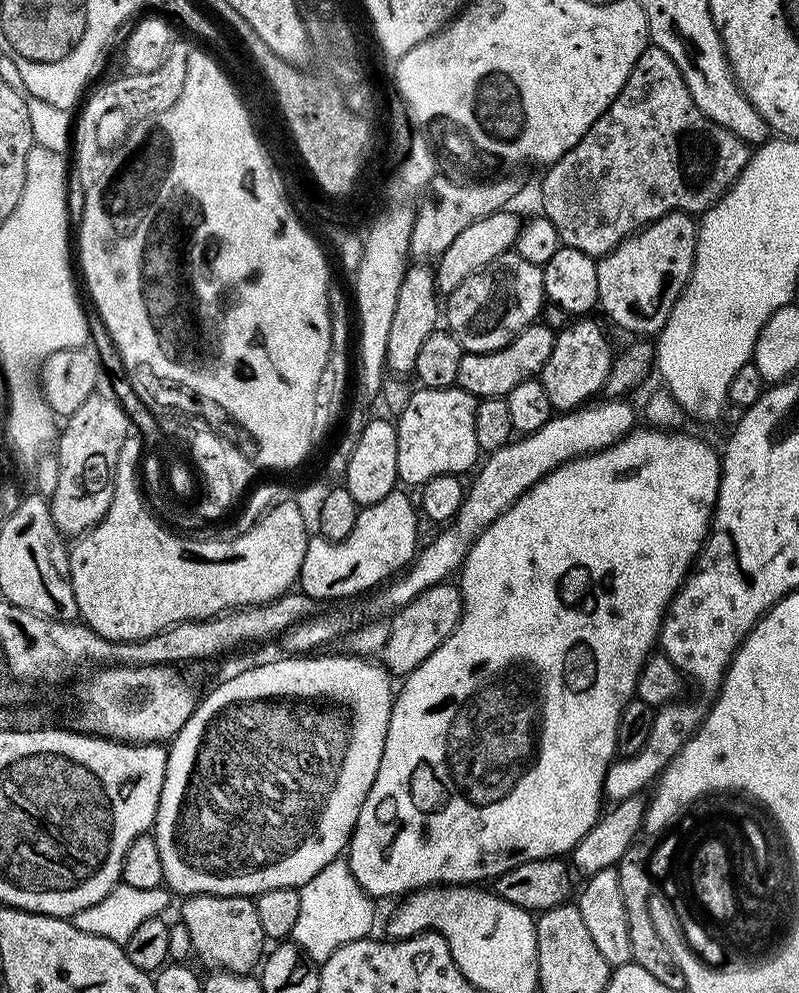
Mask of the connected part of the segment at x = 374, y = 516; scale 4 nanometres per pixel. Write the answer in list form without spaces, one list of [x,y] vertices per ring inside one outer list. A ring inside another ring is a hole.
[[[403,491],[386,494],[382,502],[363,505],[358,522],[354,522],[354,530],[350,530],[346,538],[334,541],[326,540],[319,534],[313,535],[306,546],[306,558],[302,558],[299,591],[317,602],[340,600],[343,596],[356,596],[367,588],[375,589],[407,569],[418,551],[418,508],[413,497],[411,500]]]

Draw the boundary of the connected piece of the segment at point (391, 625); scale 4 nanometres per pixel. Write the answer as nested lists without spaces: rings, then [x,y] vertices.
[[[455,583],[435,584],[406,606],[369,619],[369,624],[361,628],[353,627],[346,636],[347,651],[361,658],[371,658],[387,668],[389,673],[403,678],[413,672],[431,652],[438,650],[438,646],[442,646],[444,639],[458,626],[463,609],[462,594]]]

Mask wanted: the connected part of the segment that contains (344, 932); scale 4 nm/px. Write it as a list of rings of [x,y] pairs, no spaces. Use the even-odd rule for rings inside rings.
[[[341,858],[330,862],[310,882],[306,882],[298,889],[301,897],[298,902],[298,918],[294,921],[294,928],[290,937],[291,943],[303,950],[310,959],[323,962],[334,954],[346,942],[365,939],[376,920],[376,908],[373,897],[365,892],[354,878],[347,859]]]

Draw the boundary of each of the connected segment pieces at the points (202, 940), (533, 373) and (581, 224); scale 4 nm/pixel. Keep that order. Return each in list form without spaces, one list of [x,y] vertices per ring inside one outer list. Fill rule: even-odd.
[[[190,896],[183,903],[180,916],[184,919],[188,940],[193,950],[209,964],[209,969],[248,974],[261,963],[266,937],[262,922],[258,922],[255,899],[246,896]]]
[[[543,322],[527,324],[526,327],[513,338],[509,344],[493,352],[464,352],[458,365],[458,374],[455,387],[466,390],[474,398],[508,397],[516,386],[527,380],[539,377],[541,370],[546,366],[546,358],[550,358],[550,350],[554,350],[556,332],[548,329]]]
[[[649,46],[634,62],[630,78],[610,102],[610,106],[586,130],[586,134],[547,169],[540,184],[540,204],[547,223],[565,248],[582,250],[582,254],[599,258],[614,250],[627,236],[652,224],[671,212],[703,214],[732,187],[740,171],[748,164],[749,145],[730,130],[718,126],[690,98],[686,82],[674,66],[670,54]]]

